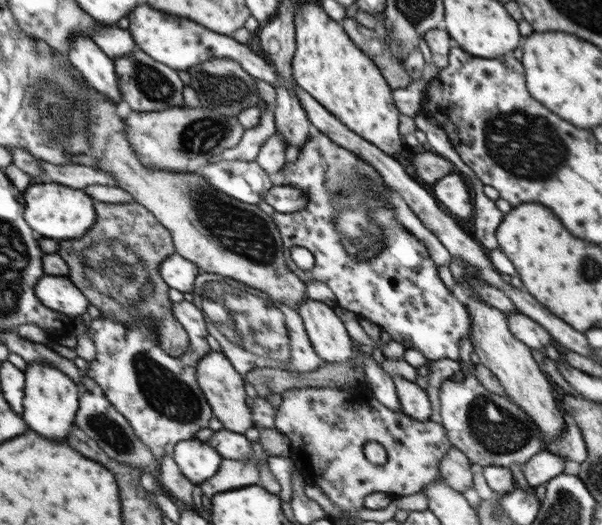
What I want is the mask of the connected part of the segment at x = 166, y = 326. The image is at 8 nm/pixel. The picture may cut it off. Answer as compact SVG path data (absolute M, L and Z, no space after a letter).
M97 201L96 211L98 222L94 223L90 234L78 240L62 240L58 244L58 254L70 266L68 278L78 282L79 290L86 294L86 299L94 302L104 319L112 319L122 325L150 319L162 351L180 360L189 349L189 336L172 314L169 284L159 271L166 258L176 252L172 232L136 201L122 204Z

